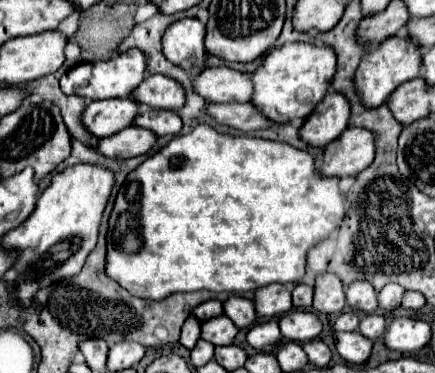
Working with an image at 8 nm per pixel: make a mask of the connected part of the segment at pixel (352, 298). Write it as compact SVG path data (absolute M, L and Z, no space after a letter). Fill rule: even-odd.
M366 280L352 282L346 290L346 300L354 310L360 310L360 312L366 312L366 314L370 314L378 308L376 290Z

